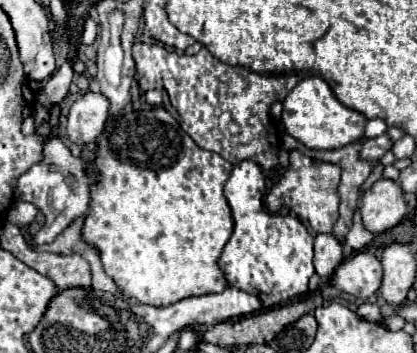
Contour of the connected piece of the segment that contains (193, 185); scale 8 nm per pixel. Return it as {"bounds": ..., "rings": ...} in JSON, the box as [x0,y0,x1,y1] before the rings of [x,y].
{"bounds":[82,107,234,307],"rings":[[[156,107],[110,117],[98,137],[96,163],[102,181],[92,189],[90,213],[82,237],[100,249],[106,273],[126,297],[144,305],[162,307],[186,297],[220,293],[228,287],[228,279],[224,279],[218,263],[234,227],[232,209],[222,193],[224,183],[232,173],[232,165],[224,157],[196,147],[178,121],[164,111],[164,107]]]}

